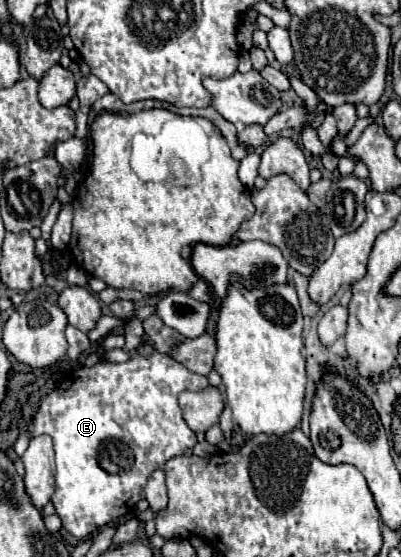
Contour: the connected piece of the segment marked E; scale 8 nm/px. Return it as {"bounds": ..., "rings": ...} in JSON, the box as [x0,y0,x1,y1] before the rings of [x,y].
{"bounds":[27,351,207,539],"rings":[[[153,351],[147,357],[135,353],[125,363],[99,361],[93,367],[81,367],[71,379],[49,391],[37,405],[27,433],[31,439],[39,435],[49,435],[53,439],[57,491],[51,501],[63,523],[63,529],[77,539],[85,539],[105,527],[105,523],[111,523],[131,511],[145,497],[143,487],[149,475],[157,469],[163,469],[171,457],[183,455],[197,443],[195,433],[183,421],[177,397],[183,391],[201,391],[207,387],[207,377],[197,375],[185,369],[185,365],[179,361]]]}

